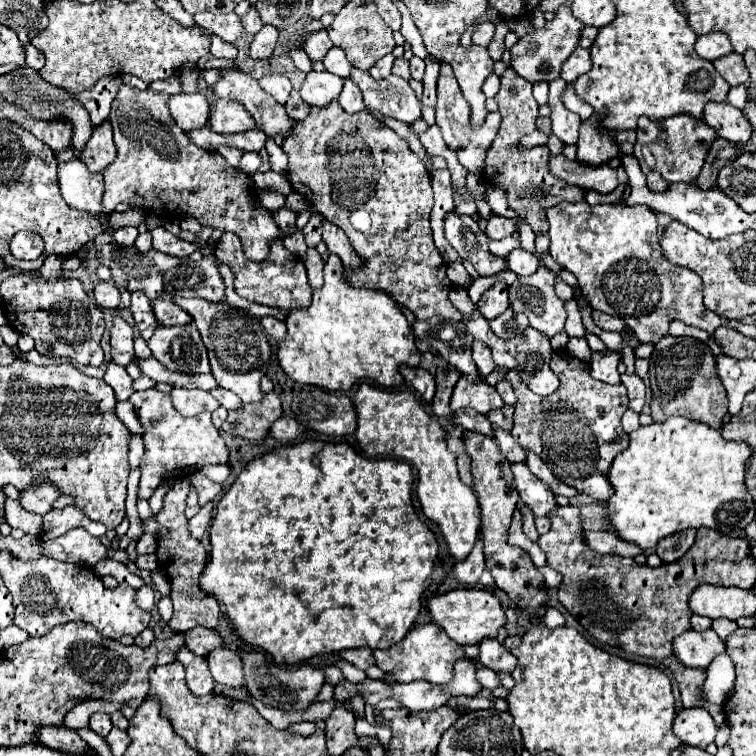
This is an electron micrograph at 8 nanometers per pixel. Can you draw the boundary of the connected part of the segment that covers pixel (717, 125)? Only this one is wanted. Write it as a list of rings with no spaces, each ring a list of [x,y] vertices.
[[[709,102],[703,112],[703,120],[717,130],[717,136],[735,142],[745,144],[751,138],[751,122],[743,114],[743,110],[731,106],[729,102]]]

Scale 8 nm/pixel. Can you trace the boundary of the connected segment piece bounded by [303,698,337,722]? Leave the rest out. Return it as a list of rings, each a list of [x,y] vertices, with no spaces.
[[[335,698],[329,700],[329,702],[317,702],[317,704],[313,704],[313,708],[309,708],[309,712],[303,714],[303,720],[309,720],[309,722],[313,722],[313,720],[325,720],[335,706],[337,706]]]

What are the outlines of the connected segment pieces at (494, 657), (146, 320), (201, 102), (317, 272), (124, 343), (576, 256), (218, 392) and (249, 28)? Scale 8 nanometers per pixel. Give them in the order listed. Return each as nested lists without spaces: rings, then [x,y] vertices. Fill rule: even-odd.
[[[487,640],[485,644],[479,644],[479,648],[481,648],[479,662],[483,662],[493,672],[511,674],[515,670],[517,658],[509,650],[505,650],[497,640]]]
[[[133,292],[129,310],[131,310],[131,314],[133,314],[135,324],[137,324],[139,330],[145,330],[147,326],[151,326],[151,324],[157,322],[157,318],[153,314],[153,308],[151,308],[151,300],[143,292]]]
[[[175,94],[169,100],[169,108],[185,132],[203,128],[207,124],[209,104],[203,94]]]
[[[309,248],[305,258],[305,268],[307,268],[307,276],[309,276],[309,286],[315,290],[315,288],[321,288],[323,286],[323,260],[319,256],[319,252],[315,248]]]
[[[115,316],[113,326],[109,328],[109,332],[111,332],[113,362],[125,368],[127,364],[131,364],[135,360],[135,350],[133,350],[135,334],[133,334],[133,328],[121,316]]]
[[[561,202],[547,210],[547,220],[551,238],[549,254],[565,270],[577,276],[581,292],[593,310],[619,316],[621,308],[621,318],[637,334],[641,343],[657,344],[663,336],[669,334],[671,320],[681,320],[689,326],[707,330],[710,335],[707,345],[713,355],[723,354],[713,340],[715,330],[721,326],[721,316],[705,308],[701,278],[689,268],[671,264],[661,254],[655,236],[657,218],[651,208],[625,204],[589,206],[587,202]]]
[[[215,388],[211,394],[213,394],[213,396],[221,402],[221,406],[223,406],[223,408],[227,408],[227,410],[237,410],[237,408],[241,408],[241,406],[243,406],[243,404],[241,404],[241,400],[239,400],[233,392],[229,392],[229,390]]]
[[[255,6],[249,8],[249,12],[241,18],[241,22],[243,22],[243,28],[245,28],[247,34],[257,34],[257,32],[263,28],[263,22],[261,22],[261,18],[257,16]]]

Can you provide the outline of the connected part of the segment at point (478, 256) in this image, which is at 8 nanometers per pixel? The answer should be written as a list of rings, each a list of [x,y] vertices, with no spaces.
[[[455,210],[449,212],[445,216],[445,238],[463,260],[473,264],[479,276],[495,276],[505,268],[503,258],[491,256],[487,236],[471,216],[457,214]]]

